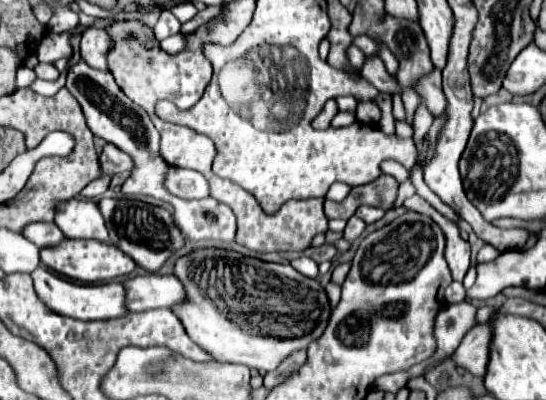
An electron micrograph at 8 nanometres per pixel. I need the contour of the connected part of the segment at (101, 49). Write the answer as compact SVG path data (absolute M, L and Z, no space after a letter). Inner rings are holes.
M88 27L84 31L80 53L86 59L86 63L90 63L90 67L106 69L106 53L108 53L108 47L110 47L110 39L108 39L108 35L106 35L104 29Z

